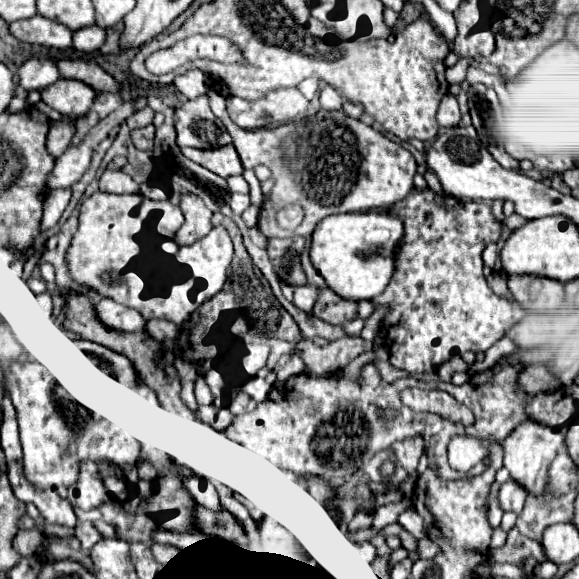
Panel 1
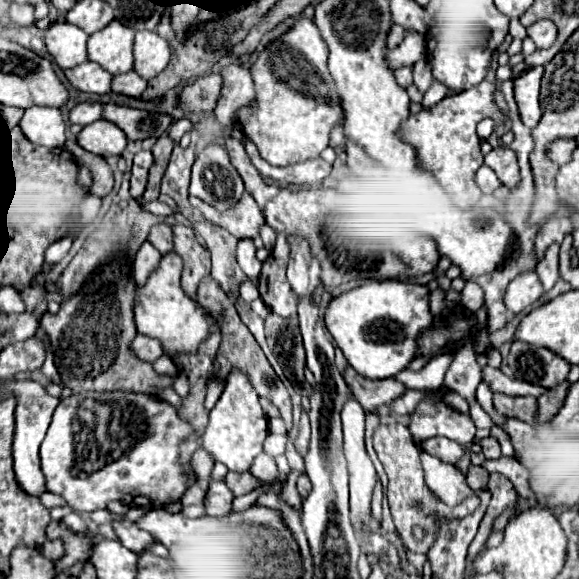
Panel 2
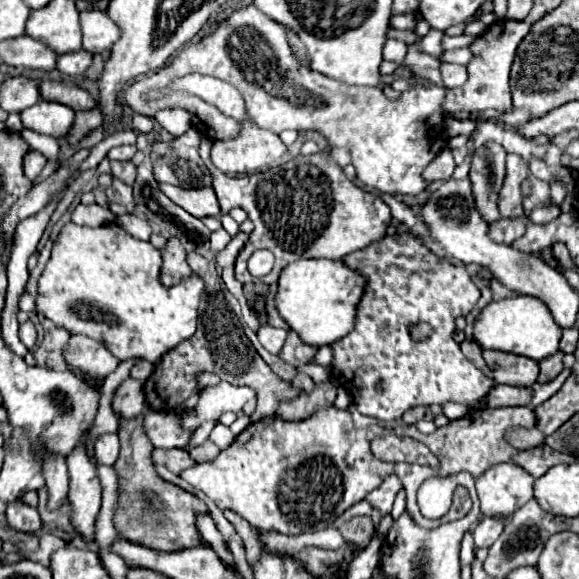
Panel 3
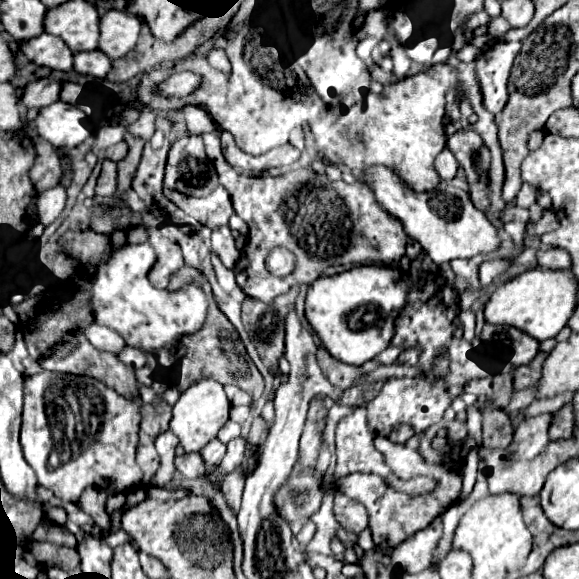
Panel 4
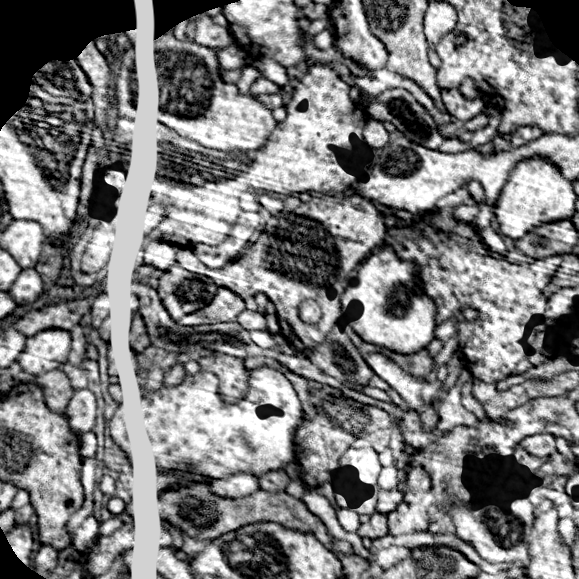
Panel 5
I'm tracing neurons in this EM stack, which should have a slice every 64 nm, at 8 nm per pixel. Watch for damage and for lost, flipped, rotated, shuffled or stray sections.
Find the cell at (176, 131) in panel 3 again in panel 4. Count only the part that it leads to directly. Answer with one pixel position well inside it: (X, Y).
(198, 122)

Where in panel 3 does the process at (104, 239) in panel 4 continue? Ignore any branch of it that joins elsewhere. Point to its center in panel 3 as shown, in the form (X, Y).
(106, 284)

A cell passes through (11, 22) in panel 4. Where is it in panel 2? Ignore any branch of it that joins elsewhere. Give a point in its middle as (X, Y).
(69, 46)

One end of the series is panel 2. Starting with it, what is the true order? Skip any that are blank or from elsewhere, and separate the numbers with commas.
2, 4, 5, 1, 3

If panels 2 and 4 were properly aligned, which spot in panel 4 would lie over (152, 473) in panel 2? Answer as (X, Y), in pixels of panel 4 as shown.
(122, 461)

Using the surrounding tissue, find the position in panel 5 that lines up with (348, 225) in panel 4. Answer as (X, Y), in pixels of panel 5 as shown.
(331, 236)

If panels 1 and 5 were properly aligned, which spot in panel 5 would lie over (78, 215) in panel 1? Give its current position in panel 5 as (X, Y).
(111, 441)

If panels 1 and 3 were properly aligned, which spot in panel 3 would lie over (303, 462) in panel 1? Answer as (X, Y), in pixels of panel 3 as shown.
(272, 516)

